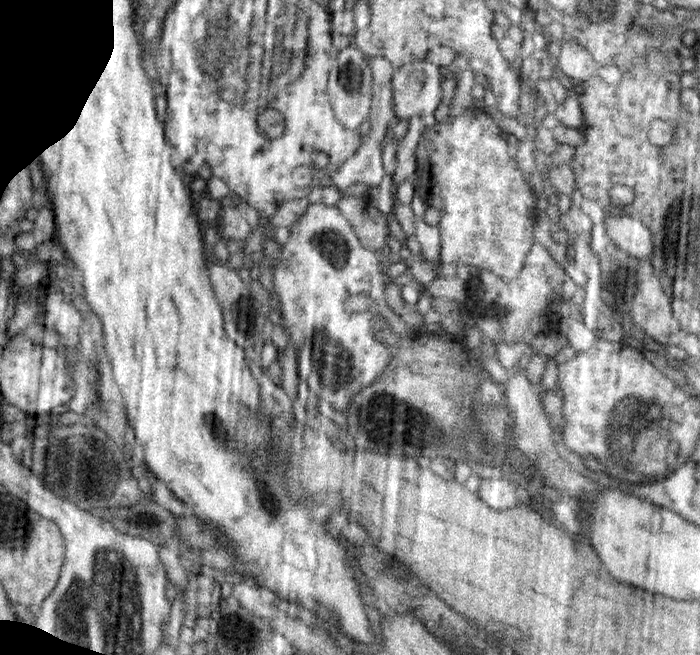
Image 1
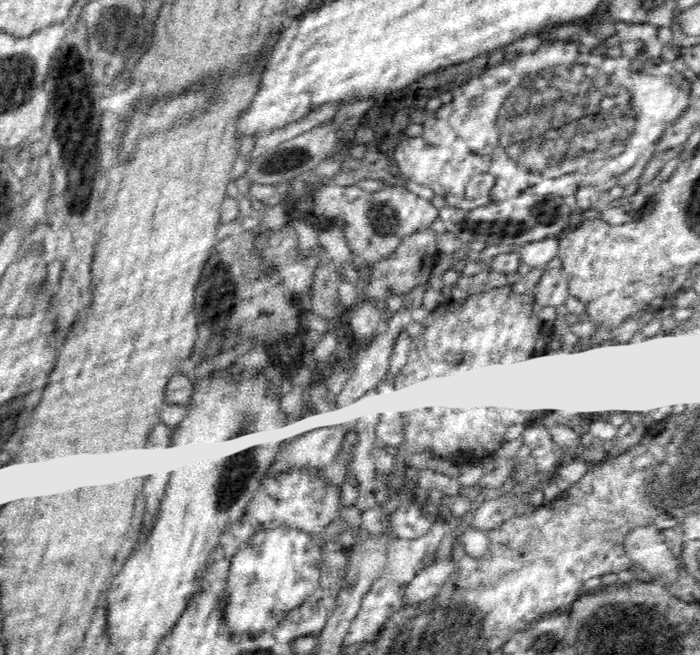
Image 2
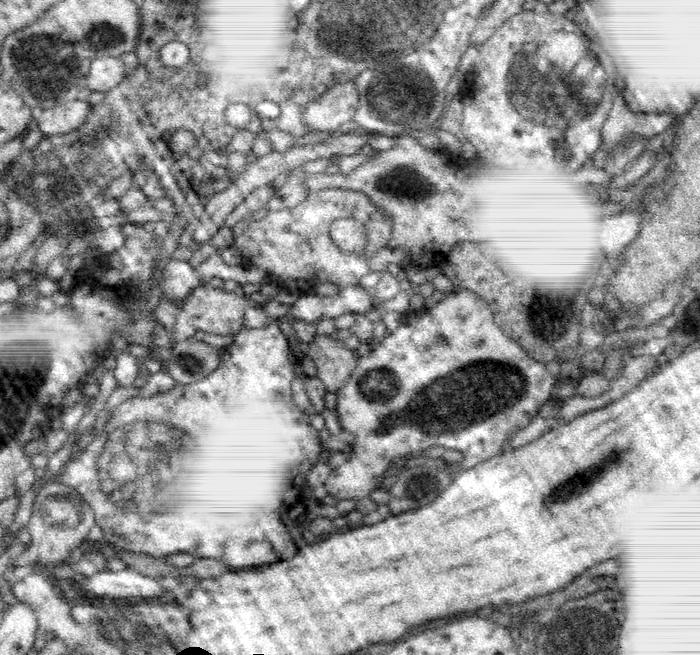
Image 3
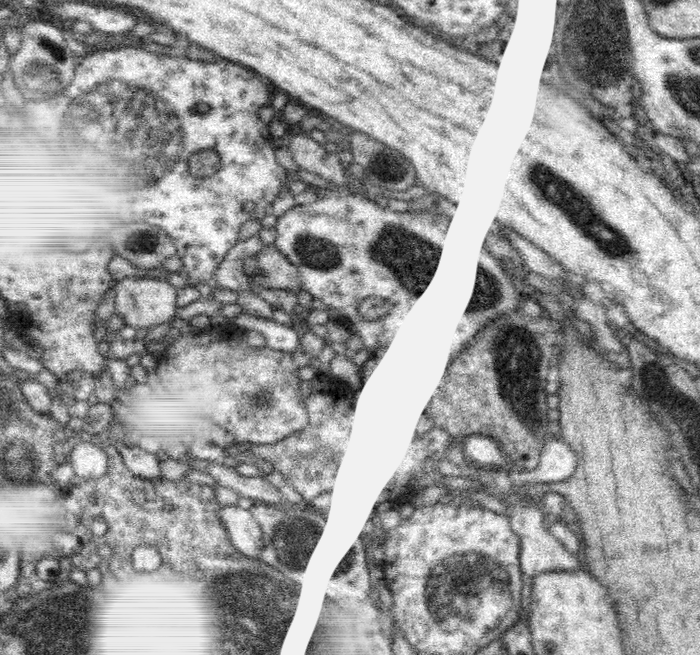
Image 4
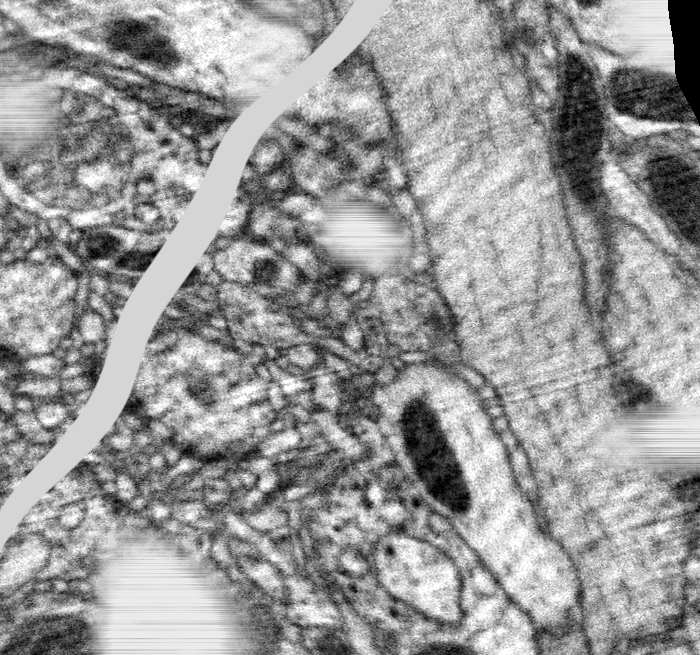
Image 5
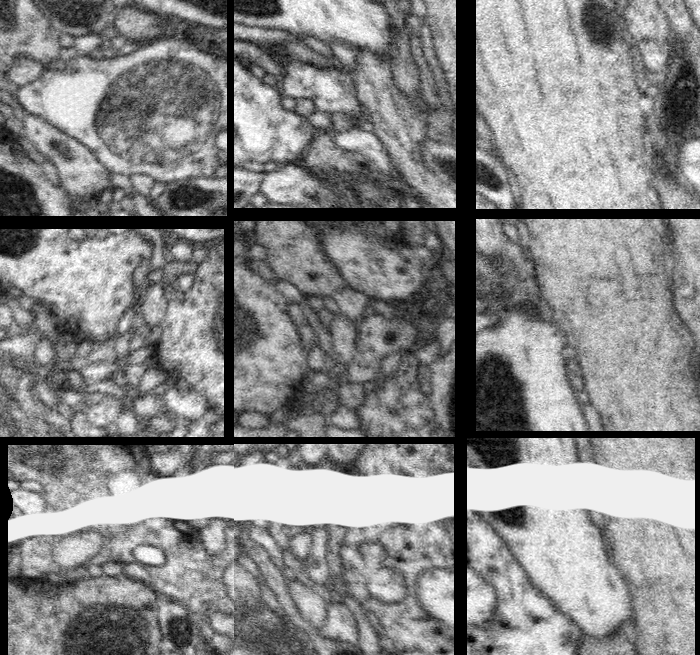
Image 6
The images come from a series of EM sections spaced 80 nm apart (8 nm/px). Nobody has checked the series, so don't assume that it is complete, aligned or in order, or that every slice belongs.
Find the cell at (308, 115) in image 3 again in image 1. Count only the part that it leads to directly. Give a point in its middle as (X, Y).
(627, 232)

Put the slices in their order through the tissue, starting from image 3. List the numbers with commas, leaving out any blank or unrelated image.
3, 4, 1, 2, 5, 6

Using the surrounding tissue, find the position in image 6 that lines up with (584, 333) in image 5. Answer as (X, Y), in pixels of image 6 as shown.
(664, 320)

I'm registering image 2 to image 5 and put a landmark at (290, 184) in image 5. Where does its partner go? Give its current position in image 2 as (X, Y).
(357, 138)

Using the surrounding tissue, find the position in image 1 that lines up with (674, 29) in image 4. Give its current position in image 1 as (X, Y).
(53, 548)

